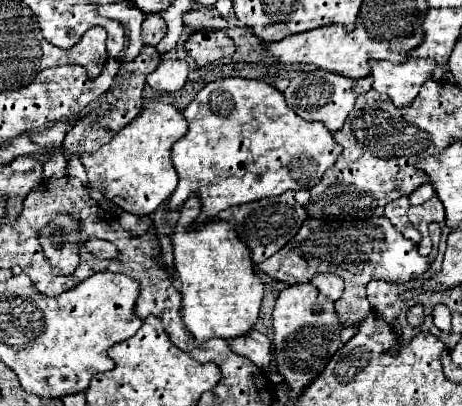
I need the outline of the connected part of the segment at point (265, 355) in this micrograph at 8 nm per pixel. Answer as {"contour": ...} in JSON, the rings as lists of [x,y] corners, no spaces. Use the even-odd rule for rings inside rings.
{"contour":[[[251,329],[249,333],[245,333],[243,337],[227,339],[227,345],[237,355],[251,359],[261,369],[269,367],[269,363],[271,363],[271,343],[269,343],[269,339],[263,333],[259,333],[255,329]]]}

